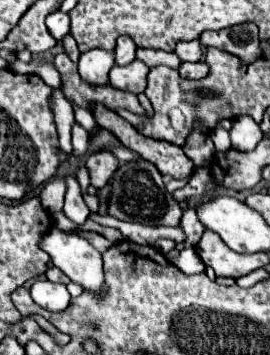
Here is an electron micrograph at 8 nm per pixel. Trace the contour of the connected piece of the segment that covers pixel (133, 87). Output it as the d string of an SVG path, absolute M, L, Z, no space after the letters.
M133 61L125 67L115 65L109 73L109 85L113 85L115 89L121 91L129 91L129 93L143 93L147 87L147 75L149 75L149 67L141 61Z

